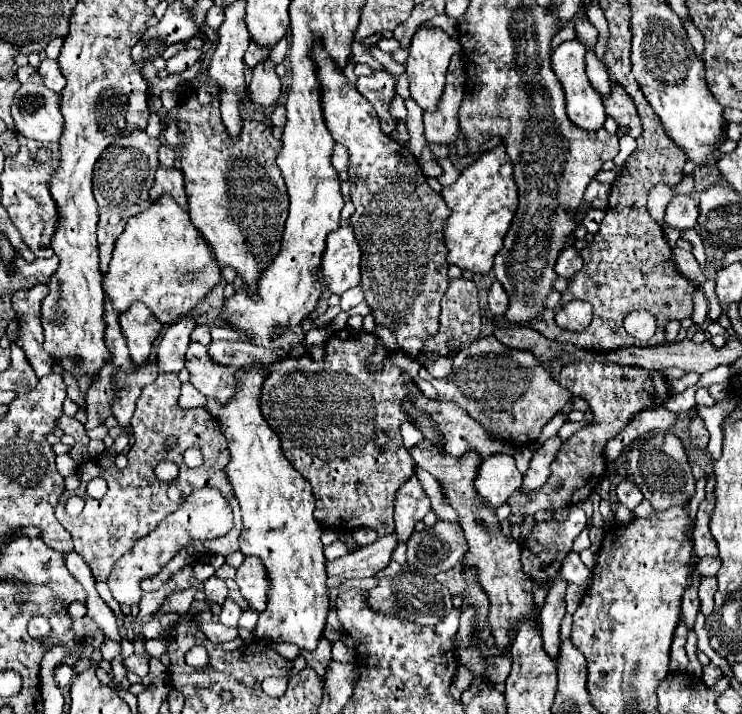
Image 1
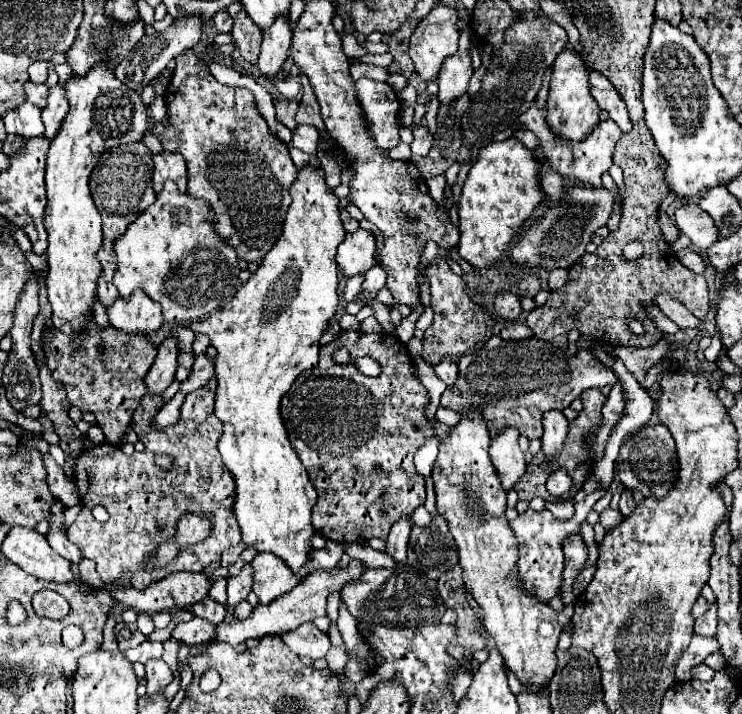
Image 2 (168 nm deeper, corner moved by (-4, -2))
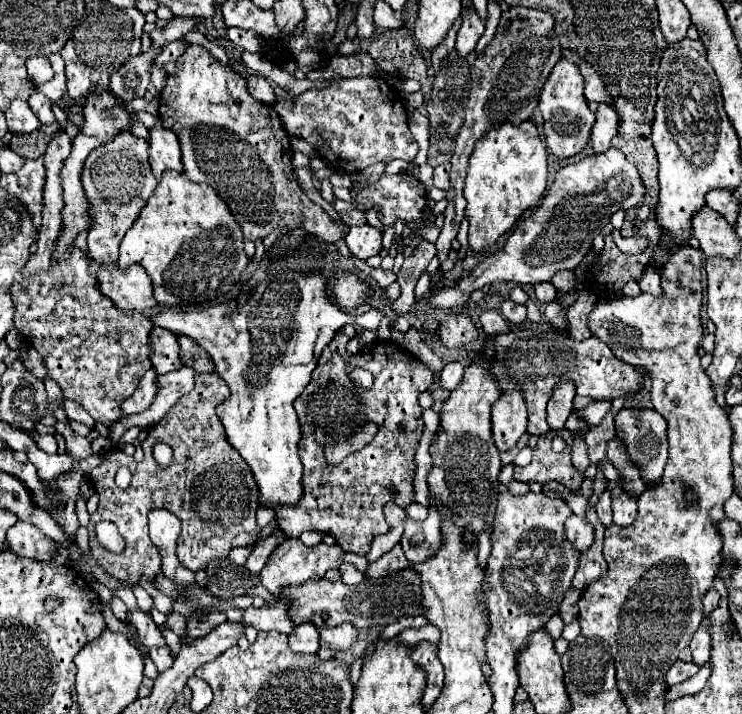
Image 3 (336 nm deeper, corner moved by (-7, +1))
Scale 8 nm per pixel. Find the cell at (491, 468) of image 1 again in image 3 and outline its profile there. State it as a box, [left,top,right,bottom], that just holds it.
[493,392,527,452]

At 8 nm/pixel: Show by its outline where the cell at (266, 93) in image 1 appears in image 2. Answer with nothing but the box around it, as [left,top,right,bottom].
[258,17,292,77]

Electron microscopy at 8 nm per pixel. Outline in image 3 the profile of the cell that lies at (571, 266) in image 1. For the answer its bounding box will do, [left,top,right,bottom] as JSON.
[535,282,557,304]

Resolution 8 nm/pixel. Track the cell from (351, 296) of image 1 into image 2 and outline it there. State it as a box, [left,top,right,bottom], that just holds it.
[362,265,386,291]

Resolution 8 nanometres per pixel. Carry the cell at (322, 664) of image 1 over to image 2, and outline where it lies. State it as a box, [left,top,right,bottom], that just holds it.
[282,623,330,659]

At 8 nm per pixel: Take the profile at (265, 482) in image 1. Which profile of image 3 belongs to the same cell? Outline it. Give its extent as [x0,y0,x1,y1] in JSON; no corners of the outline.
[153,228,351,514]

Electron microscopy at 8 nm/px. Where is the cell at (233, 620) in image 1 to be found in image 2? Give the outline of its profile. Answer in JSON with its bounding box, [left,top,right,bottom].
[228,565,252,611]

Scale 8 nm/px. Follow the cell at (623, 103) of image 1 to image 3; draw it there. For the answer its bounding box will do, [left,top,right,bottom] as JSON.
[579,60,613,106]

